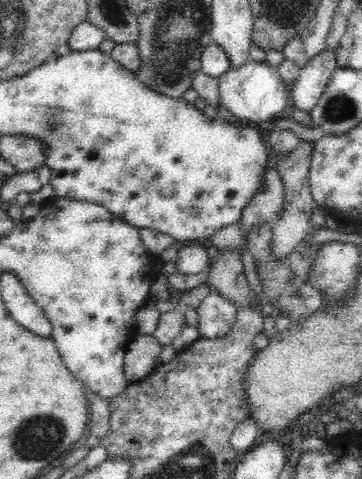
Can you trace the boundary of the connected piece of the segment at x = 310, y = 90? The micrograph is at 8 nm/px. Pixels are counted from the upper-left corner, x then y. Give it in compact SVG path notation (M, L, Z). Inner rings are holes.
M324 49L300 69L299 77L288 86L294 109L310 113L319 103L331 74L337 68L334 52Z

